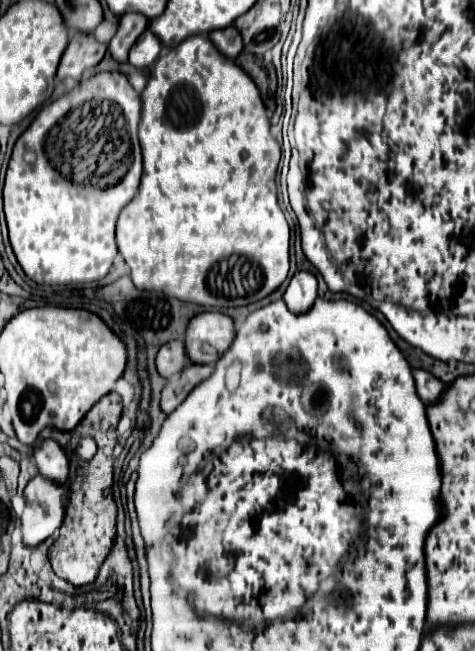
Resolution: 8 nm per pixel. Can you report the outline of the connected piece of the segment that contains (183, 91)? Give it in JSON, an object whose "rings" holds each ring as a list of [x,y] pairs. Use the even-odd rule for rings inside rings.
{"rings":[[[192,35],[184,39],[178,47],[170,49],[168,55],[162,55],[150,71],[148,85],[142,91],[142,117],[140,117],[138,135],[140,135],[143,157],[142,181],[136,197],[122,209],[116,225],[118,251],[128,263],[128,267],[132,269],[132,283],[138,289],[160,291],[180,301],[188,301],[204,307],[220,307],[220,309],[240,307],[260,301],[266,295],[270,295],[274,289],[278,289],[284,283],[290,265],[290,227],[276,197],[276,169],[280,161],[280,145],[270,133],[266,107],[250,75],[244,69],[240,69],[232,59],[220,55],[220,51],[216,51],[216,47],[206,35]]]}

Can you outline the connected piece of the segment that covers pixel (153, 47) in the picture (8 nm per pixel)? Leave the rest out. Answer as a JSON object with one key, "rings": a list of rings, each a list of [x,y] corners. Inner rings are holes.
{"rings":[[[150,29],[144,31],[144,35],[140,35],[140,39],[134,43],[130,51],[130,65],[138,69],[148,69],[156,61],[160,49],[160,39],[156,39],[156,35],[152,35]]]}

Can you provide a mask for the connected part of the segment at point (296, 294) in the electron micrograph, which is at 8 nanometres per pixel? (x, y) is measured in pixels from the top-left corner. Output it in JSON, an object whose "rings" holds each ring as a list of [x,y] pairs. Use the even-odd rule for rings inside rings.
{"rings":[[[296,271],[284,293],[286,305],[300,313],[308,311],[316,299],[316,277],[310,271]]]}

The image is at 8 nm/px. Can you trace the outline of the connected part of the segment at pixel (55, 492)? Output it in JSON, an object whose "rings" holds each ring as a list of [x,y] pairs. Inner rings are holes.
{"rings":[[[36,475],[26,485],[26,507],[22,513],[24,547],[36,547],[54,535],[64,519],[64,495],[68,495],[68,485],[60,489],[56,487],[56,483],[48,483],[48,479],[44,479],[42,475]]]}

